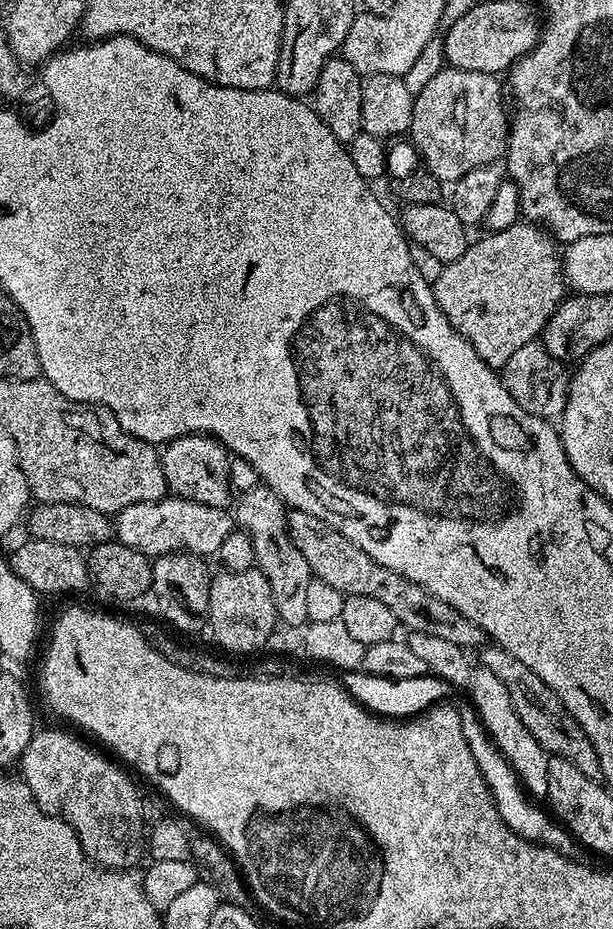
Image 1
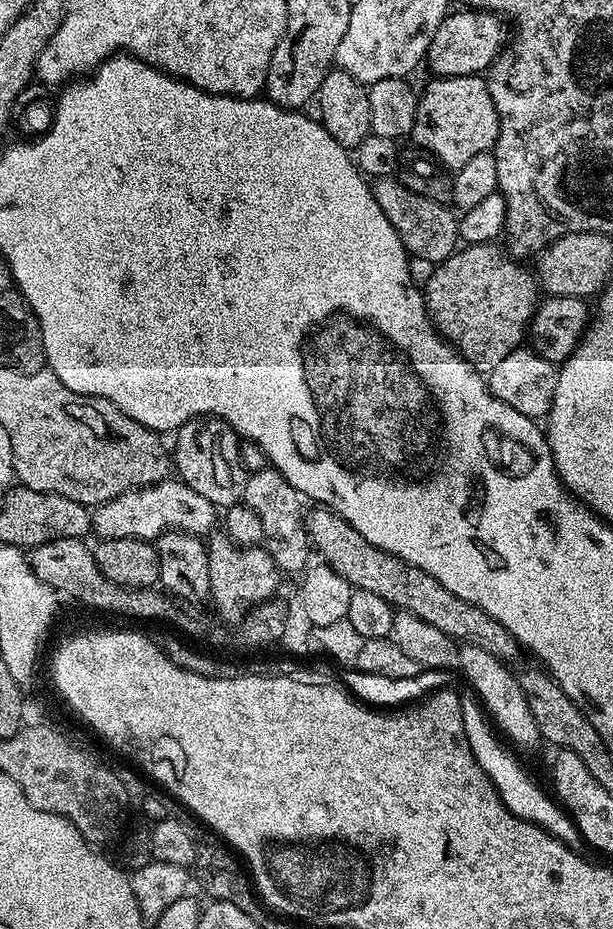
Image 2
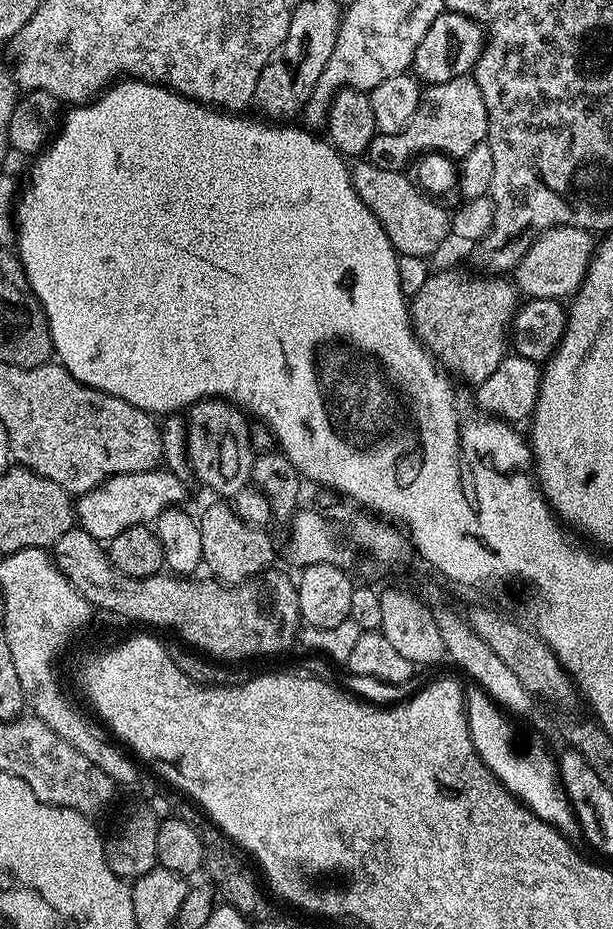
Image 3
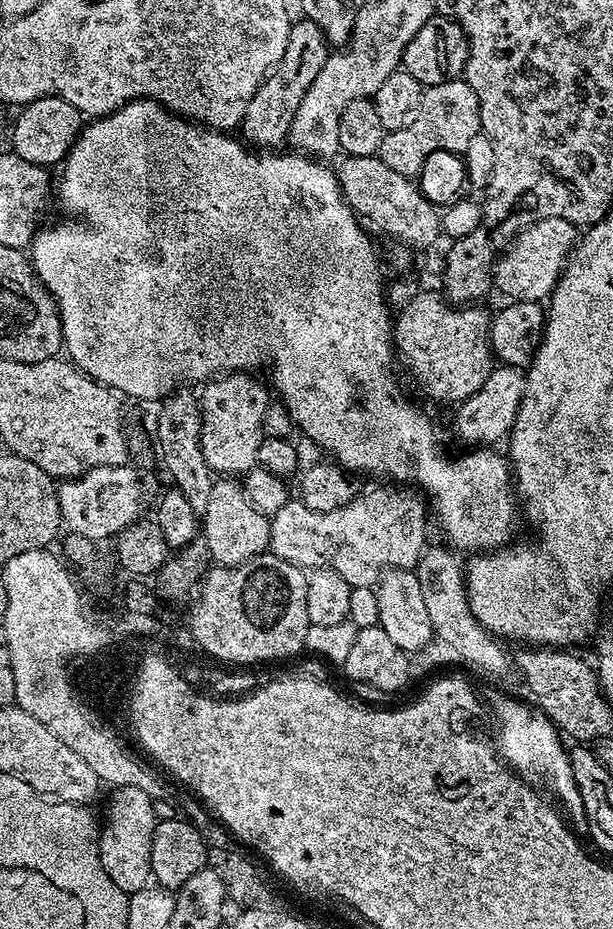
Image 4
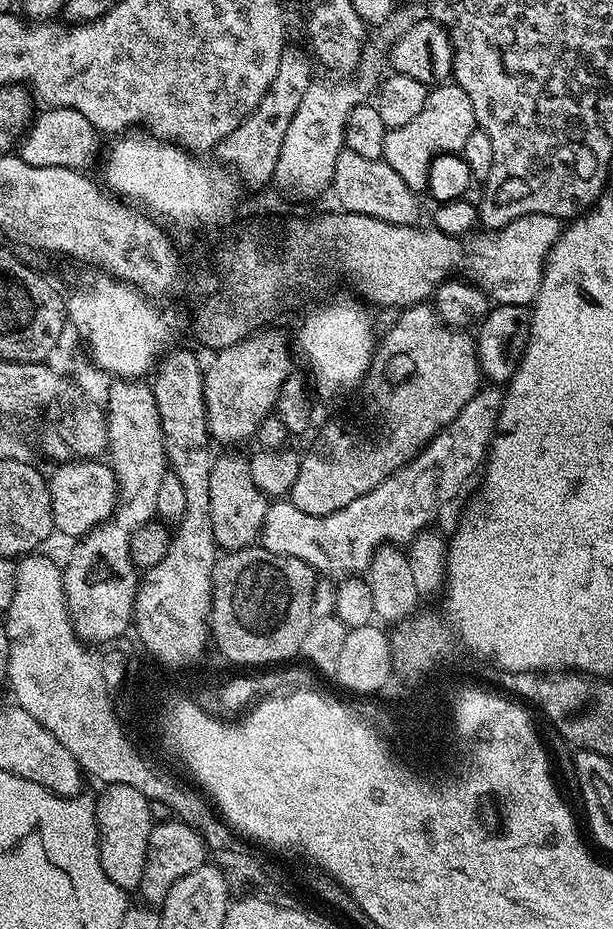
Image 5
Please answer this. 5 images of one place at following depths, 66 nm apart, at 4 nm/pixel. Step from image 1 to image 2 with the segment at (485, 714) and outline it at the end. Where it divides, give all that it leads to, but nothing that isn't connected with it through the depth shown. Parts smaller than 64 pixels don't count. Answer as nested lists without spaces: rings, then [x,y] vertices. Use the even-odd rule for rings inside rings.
[[[460,644],[459,650],[459,671],[464,671],[464,676],[468,679],[467,687],[476,693],[477,699],[487,713],[487,719],[495,725],[499,735],[509,745],[515,746],[520,752],[534,751],[542,744],[542,737],[538,730],[538,722],[534,722],[534,716],[530,714],[530,704],[522,694],[517,675],[508,670],[509,665],[505,661],[494,658],[494,654],[486,654],[486,650],[478,650],[478,646]]]

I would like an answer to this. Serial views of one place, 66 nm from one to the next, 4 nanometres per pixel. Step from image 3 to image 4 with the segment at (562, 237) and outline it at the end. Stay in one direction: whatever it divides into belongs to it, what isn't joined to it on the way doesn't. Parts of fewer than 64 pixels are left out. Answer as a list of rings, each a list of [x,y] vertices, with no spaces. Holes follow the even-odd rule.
[[[542,218],[524,229],[503,252],[494,269],[494,284],[509,301],[549,299],[568,261],[568,255],[576,247],[577,225],[566,222],[566,218]]]

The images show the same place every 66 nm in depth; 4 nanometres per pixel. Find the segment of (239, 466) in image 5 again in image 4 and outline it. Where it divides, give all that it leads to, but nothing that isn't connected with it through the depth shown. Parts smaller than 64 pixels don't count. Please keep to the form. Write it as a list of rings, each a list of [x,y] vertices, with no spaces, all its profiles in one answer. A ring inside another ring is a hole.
[[[220,478],[213,483],[210,499],[206,501],[206,510],[202,514],[202,539],[213,565],[232,568],[268,551],[270,520],[254,510],[243,487],[235,479]]]

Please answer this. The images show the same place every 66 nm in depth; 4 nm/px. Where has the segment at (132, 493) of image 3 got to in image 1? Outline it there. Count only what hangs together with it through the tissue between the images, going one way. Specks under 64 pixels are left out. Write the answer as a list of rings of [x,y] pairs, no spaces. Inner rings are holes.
[[[171,494],[154,502],[138,502],[115,513],[114,536],[117,541],[144,556],[155,558],[172,552],[192,553],[203,558],[219,553],[226,534],[234,530],[234,516],[228,508],[202,506]]]

